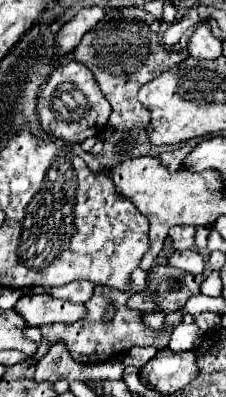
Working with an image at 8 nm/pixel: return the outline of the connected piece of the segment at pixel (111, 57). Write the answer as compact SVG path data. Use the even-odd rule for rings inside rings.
M102 20L94 30L86 32L82 38L80 46L72 52L74 60L82 62L88 66L104 92L106 100L112 104L112 114L110 114L110 128L114 130L132 130L132 128L146 128L150 114L148 110L140 104L136 92L138 88L162 72L170 70L178 62L182 62L188 52L168 52L160 46L158 42L158 28L160 22L116 22L116 20Z

